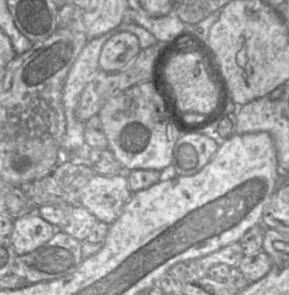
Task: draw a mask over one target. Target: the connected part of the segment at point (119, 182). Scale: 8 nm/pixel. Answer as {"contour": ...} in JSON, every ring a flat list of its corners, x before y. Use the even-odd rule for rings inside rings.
{"contour":[[126,173,111,176,95,174,82,188,79,204,98,221,111,225,131,195]]}

